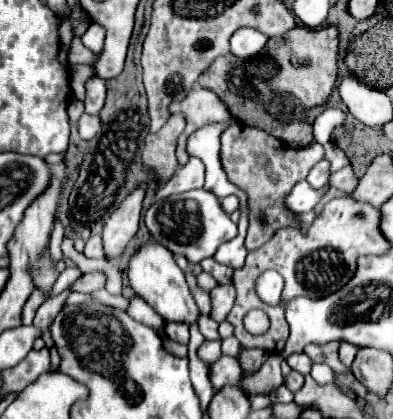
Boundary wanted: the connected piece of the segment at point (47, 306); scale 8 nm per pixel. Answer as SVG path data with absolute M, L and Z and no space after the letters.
M64 291L64 293L60 293L60 295L54 295L52 299L44 301L44 303L40 305L40 309L36 311L34 325L44 331L44 337L42 337L42 339L48 339L48 337L50 337L48 327L50 327L50 323L54 321L54 317L58 315L58 311L62 309L62 303L64 303L64 299L66 299L68 295L70 295L70 291Z

